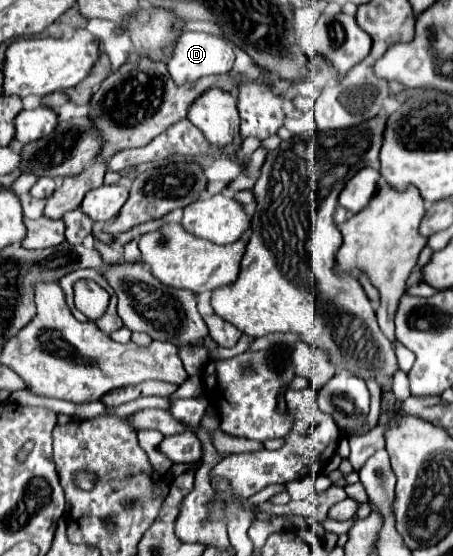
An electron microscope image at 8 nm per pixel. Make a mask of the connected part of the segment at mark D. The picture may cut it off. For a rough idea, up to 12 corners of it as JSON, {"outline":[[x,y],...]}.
{"outline":[[186,31],[168,71],[176,85],[228,73],[234,51],[202,31]]}

